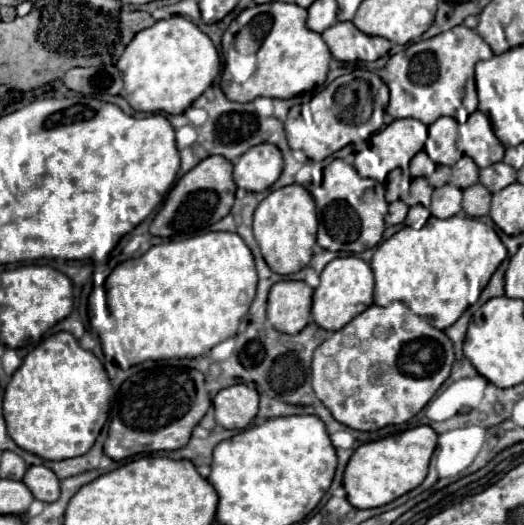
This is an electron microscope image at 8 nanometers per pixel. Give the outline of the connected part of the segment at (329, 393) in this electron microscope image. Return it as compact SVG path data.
M393 302L385 308L373 304L315 350L311 366L313 392L341 424L353 430L379 430L389 424L403 424L419 414L449 378L453 360L453 344L443 330L411 314L403 302Z

